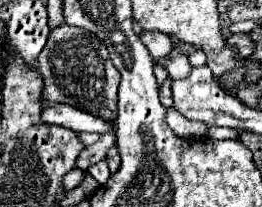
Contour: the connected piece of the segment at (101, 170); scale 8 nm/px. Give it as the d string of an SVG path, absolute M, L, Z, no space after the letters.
M101 160L101 162L93 164L93 166L89 168L89 174L91 174L95 180L99 180L99 184L105 184L105 182L107 182L107 178L109 178L107 162L105 162L105 160Z

